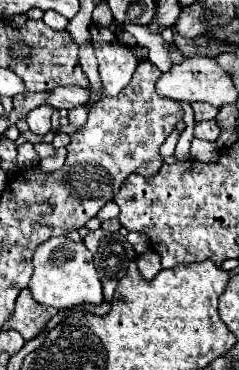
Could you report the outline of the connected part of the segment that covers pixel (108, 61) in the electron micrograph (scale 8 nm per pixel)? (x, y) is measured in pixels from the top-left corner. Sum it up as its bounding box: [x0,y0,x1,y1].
[88,22,139,105]

